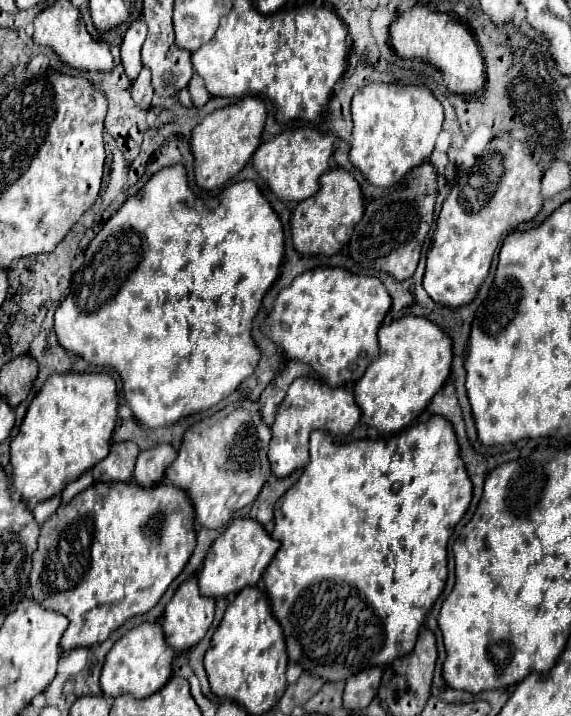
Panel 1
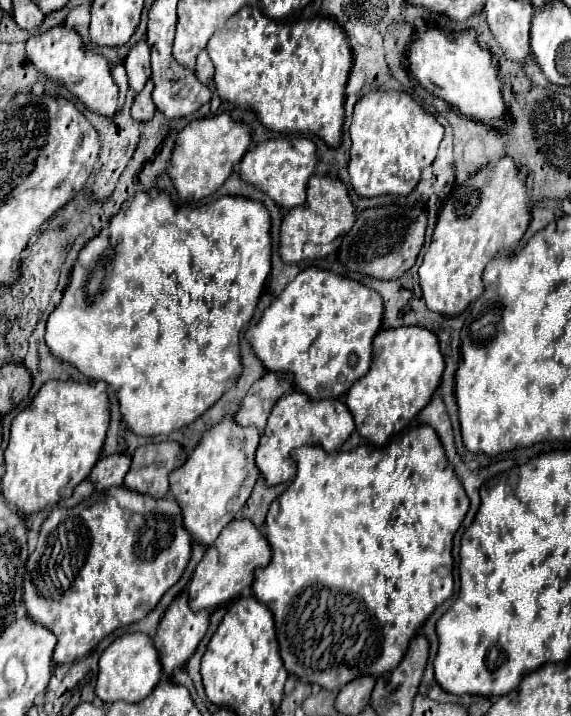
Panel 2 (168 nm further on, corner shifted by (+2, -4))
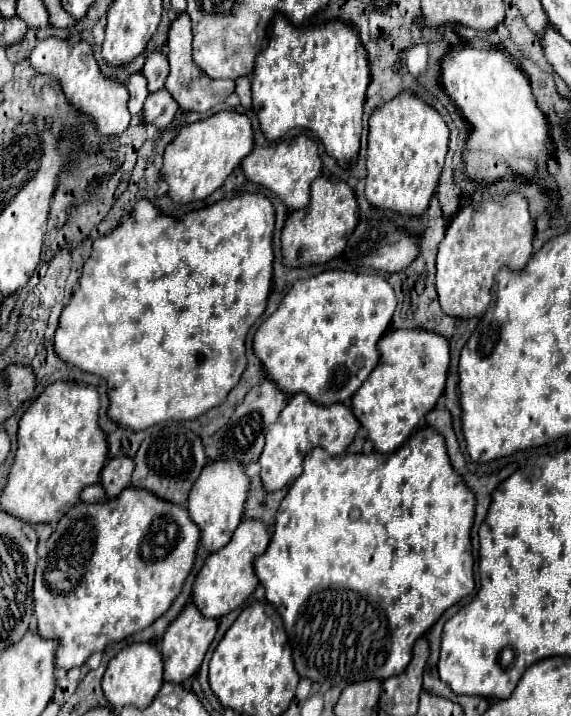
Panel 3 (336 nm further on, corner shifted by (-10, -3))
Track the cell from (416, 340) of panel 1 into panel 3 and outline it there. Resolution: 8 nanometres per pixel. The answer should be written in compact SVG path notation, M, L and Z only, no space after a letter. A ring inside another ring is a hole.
M396 329L382 335L378 351L380 361L352 397L352 411L366 429L374 449L380 453L392 453L392 449L398 449L408 439L420 419L444 393L450 347L442 335L424 329Z

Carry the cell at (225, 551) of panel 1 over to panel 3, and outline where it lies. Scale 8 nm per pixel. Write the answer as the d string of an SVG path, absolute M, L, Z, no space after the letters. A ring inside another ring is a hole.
M242 519L242 523L238 525L232 541L224 549L212 553L204 561L202 569L196 575L194 587L192 587L194 605L198 607L198 611L204 617L220 619L222 615L238 609L246 601L246 597L258 585L258 577L254 575L252 563L258 555L262 555L266 551L268 541L270 541L270 535L266 531L266 525L260 519Z

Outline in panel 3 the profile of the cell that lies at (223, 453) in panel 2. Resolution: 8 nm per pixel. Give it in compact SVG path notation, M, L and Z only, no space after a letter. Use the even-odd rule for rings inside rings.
M216 461L206 465L204 473L200 473L188 497L188 513L192 521L200 527L200 533L202 533L200 545L206 551L210 553L218 551L232 539L232 533L242 521L248 489L250 489L250 479L246 475L246 467L240 465L238 461Z

